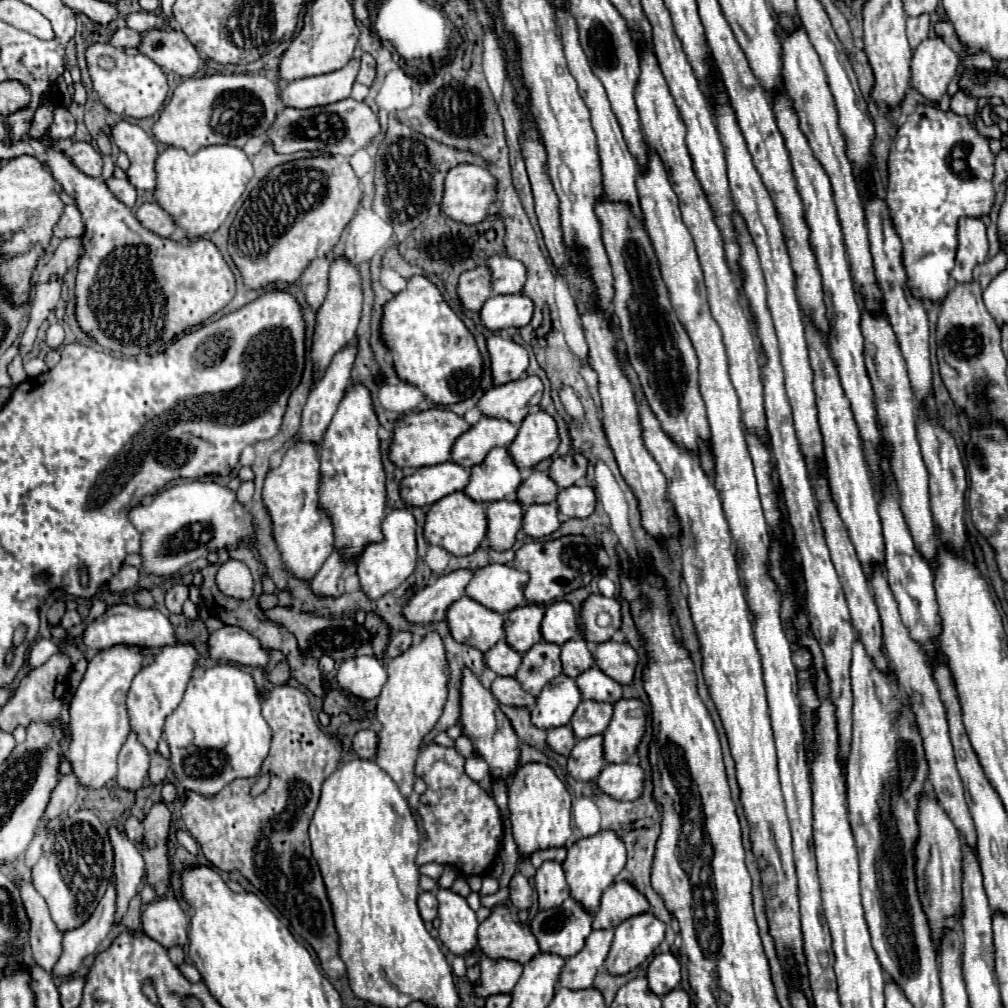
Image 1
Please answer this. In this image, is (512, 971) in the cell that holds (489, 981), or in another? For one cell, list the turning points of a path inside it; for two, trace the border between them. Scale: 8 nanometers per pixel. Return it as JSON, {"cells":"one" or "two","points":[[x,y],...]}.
{"cells":"one","points":[[501,974]]}

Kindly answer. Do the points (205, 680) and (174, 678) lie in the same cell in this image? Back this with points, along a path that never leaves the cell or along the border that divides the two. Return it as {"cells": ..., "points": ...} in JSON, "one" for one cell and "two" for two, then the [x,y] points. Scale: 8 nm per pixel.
{"cells":"two","points":[[163,739],[166,718],[174,712],[182,701],[183,693],[188,682],[193,678],[195,668]]}

